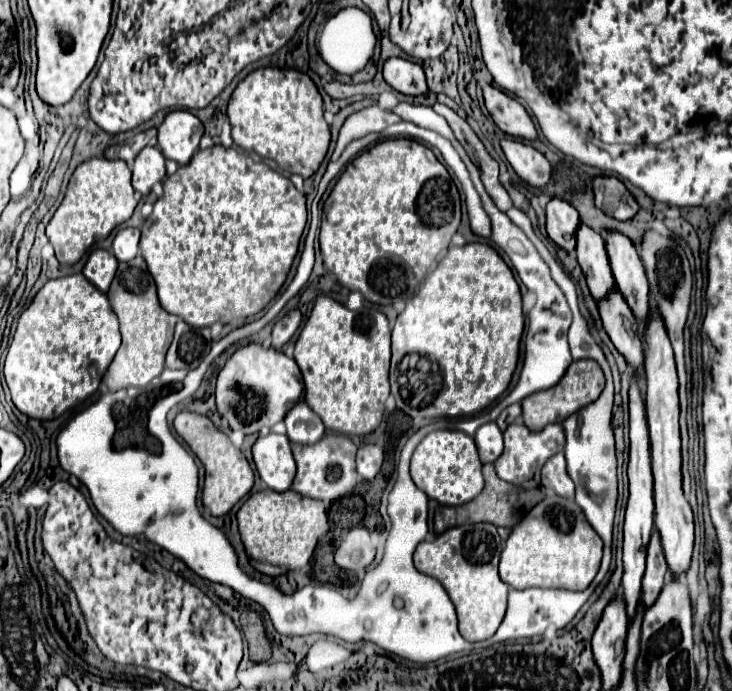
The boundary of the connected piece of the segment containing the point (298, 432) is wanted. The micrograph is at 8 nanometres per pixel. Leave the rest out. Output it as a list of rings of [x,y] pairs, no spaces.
[[[300,401],[300,405],[294,405],[286,413],[284,423],[288,429],[290,441],[304,443],[304,445],[316,443],[326,431],[320,417],[316,417],[316,413],[312,413],[312,409],[308,409],[308,405],[304,401]]]

